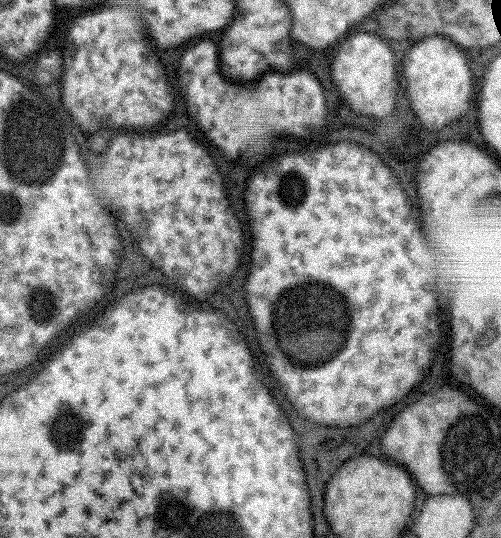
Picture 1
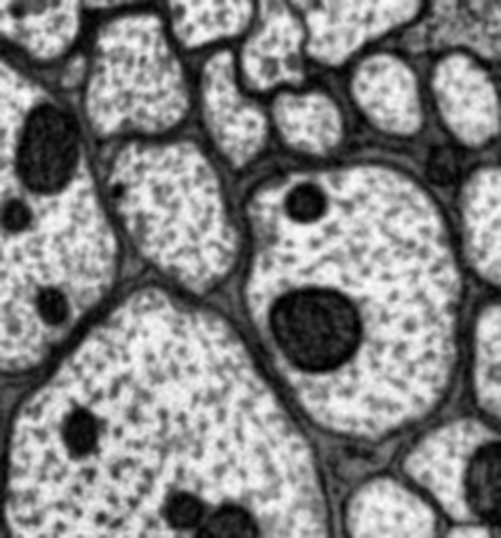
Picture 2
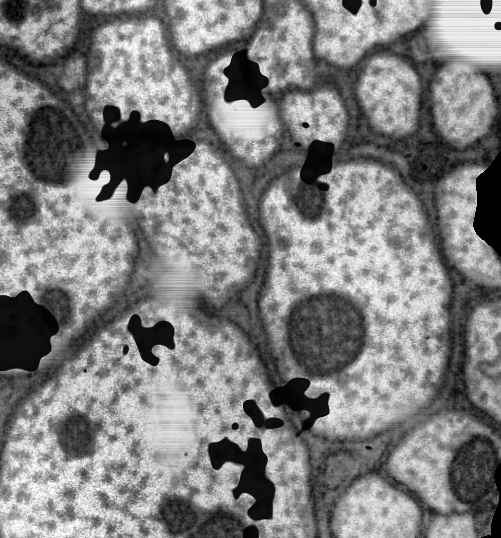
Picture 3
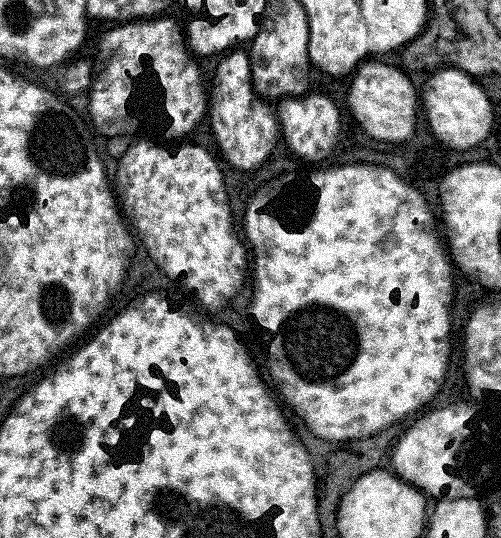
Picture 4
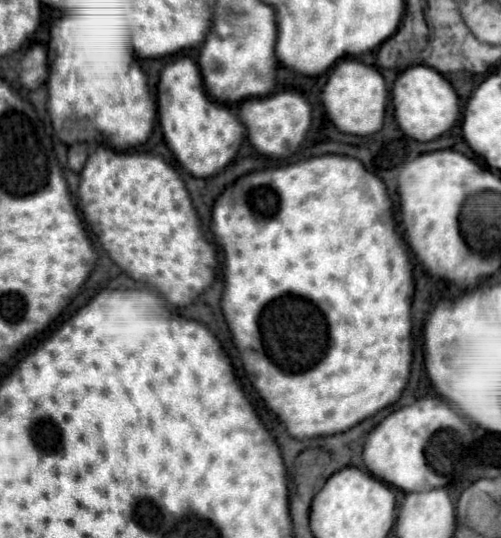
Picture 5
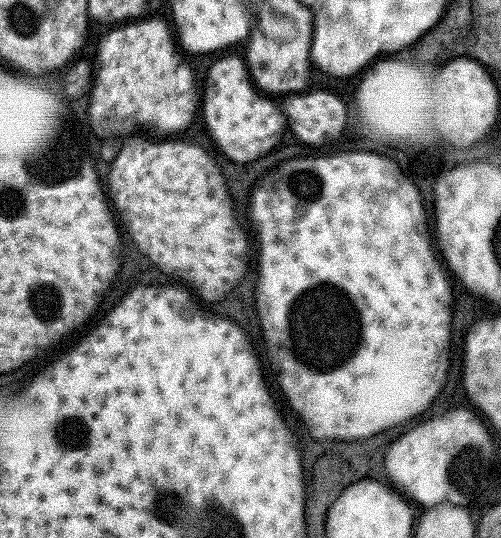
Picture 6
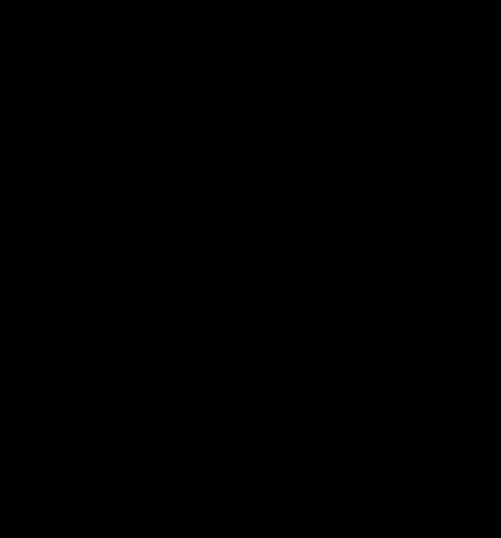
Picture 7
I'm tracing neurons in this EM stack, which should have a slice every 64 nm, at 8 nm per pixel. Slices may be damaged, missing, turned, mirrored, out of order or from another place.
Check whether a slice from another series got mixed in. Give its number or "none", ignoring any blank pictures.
none

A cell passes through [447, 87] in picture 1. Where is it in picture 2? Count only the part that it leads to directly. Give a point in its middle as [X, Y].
[468, 101]

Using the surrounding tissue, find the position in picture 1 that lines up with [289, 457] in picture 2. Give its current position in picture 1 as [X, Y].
[273, 453]

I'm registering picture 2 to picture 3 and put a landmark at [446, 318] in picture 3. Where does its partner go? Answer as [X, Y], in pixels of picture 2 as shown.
[452, 320]

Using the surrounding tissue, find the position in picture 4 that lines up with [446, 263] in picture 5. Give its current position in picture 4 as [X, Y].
[487, 276]

